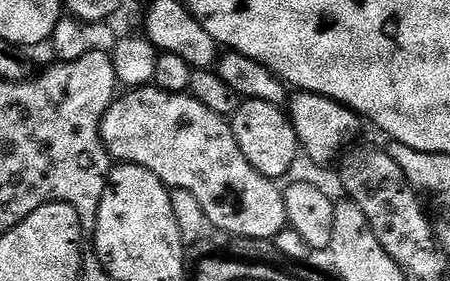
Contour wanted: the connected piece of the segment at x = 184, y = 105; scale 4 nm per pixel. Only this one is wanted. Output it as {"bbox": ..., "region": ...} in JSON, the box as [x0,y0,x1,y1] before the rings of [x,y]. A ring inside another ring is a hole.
{"bbox":[101,86,287,242],"region":[[[156,86],[134,88],[124,94],[114,99],[101,123],[105,149],[114,161],[143,166],[143,170],[151,170],[155,178],[164,182],[166,188],[188,190],[190,194],[195,194],[203,206],[203,214],[207,214],[214,229],[222,228],[245,240],[273,242],[287,227],[284,191],[279,187],[278,181],[259,174],[259,170],[255,170],[255,166],[243,158],[243,150],[239,150],[239,142],[235,142],[235,134],[226,117],[207,110],[207,106],[203,106],[203,102],[193,96],[170,94]]]}

